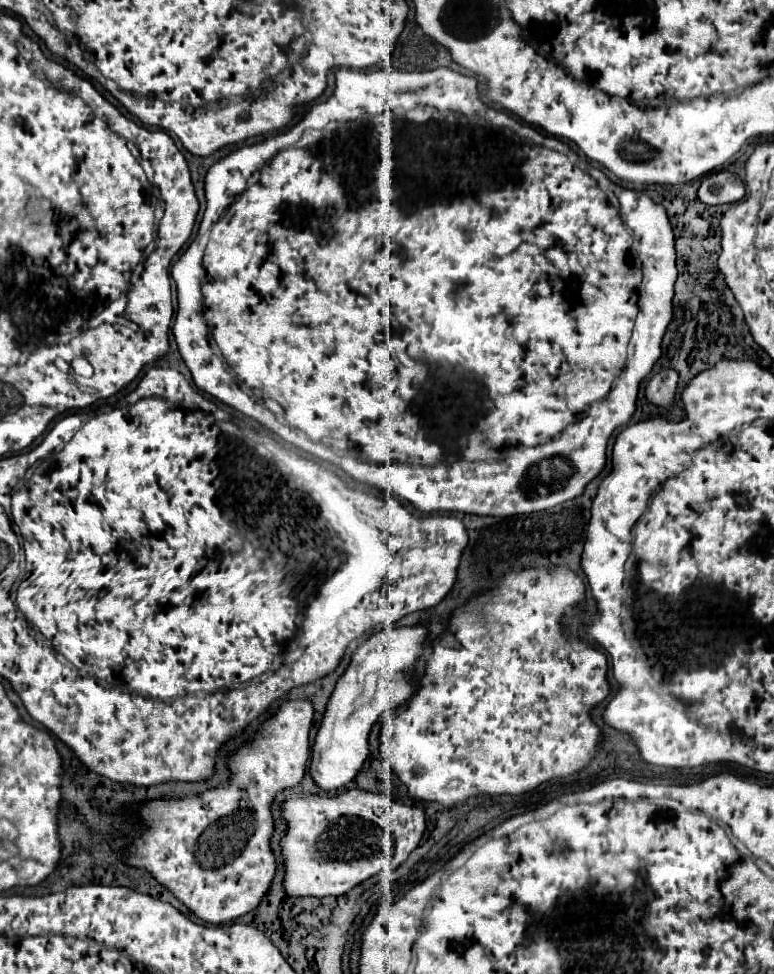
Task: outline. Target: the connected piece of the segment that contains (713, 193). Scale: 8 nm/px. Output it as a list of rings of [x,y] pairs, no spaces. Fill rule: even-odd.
[[[717,172],[703,178],[699,200],[705,204],[731,204],[745,196],[745,182],[731,172]]]

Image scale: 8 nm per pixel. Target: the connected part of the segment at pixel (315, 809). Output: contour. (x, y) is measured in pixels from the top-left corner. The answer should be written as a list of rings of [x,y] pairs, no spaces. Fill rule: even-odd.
[[[343,790],[339,794],[321,792],[319,796],[293,794],[283,804],[283,818],[289,826],[281,842],[285,856],[283,886],[289,896],[341,896],[379,874],[393,860],[395,866],[405,862],[425,830],[423,810],[393,804],[381,794],[363,790]],[[383,832],[393,836],[391,844],[385,842]]]

